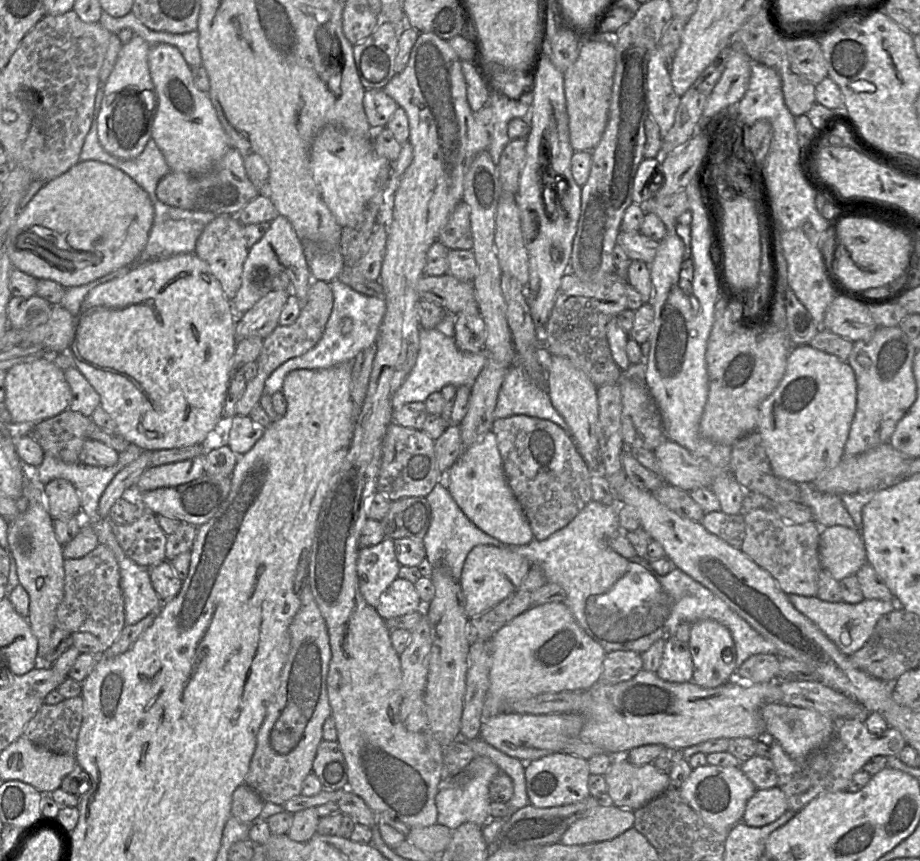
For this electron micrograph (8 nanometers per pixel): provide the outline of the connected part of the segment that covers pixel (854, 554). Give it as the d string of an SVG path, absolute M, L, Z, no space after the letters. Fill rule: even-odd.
M839 525L822 528L819 559L822 570L837 581L855 575L867 563L860 531Z

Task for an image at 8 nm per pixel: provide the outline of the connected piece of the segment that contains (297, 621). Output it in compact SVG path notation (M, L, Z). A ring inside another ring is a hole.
M309 584L301 593L301 605L290 626L290 650L280 675L276 694L268 706L266 717L257 735L256 749L251 759L245 783L254 789L264 802L282 805L301 794L306 777L312 772L318 746L323 740L323 724L331 716L327 691L327 676L331 648L325 620L318 608Z

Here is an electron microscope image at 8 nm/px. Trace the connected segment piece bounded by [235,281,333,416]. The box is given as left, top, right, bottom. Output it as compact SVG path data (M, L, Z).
M313 281L306 300L302 302L300 314L296 321L289 326L277 326L270 335L264 338L260 354L256 360L257 374L246 383L245 391L235 407L237 415L249 416L264 393L266 379L276 368L292 358L305 354L318 343L331 314L332 306L333 294L329 283Z

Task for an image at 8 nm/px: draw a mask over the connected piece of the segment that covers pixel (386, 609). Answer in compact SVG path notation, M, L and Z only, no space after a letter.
M398 577L382 592L376 610L384 620L389 620L421 610L424 606L414 584Z

